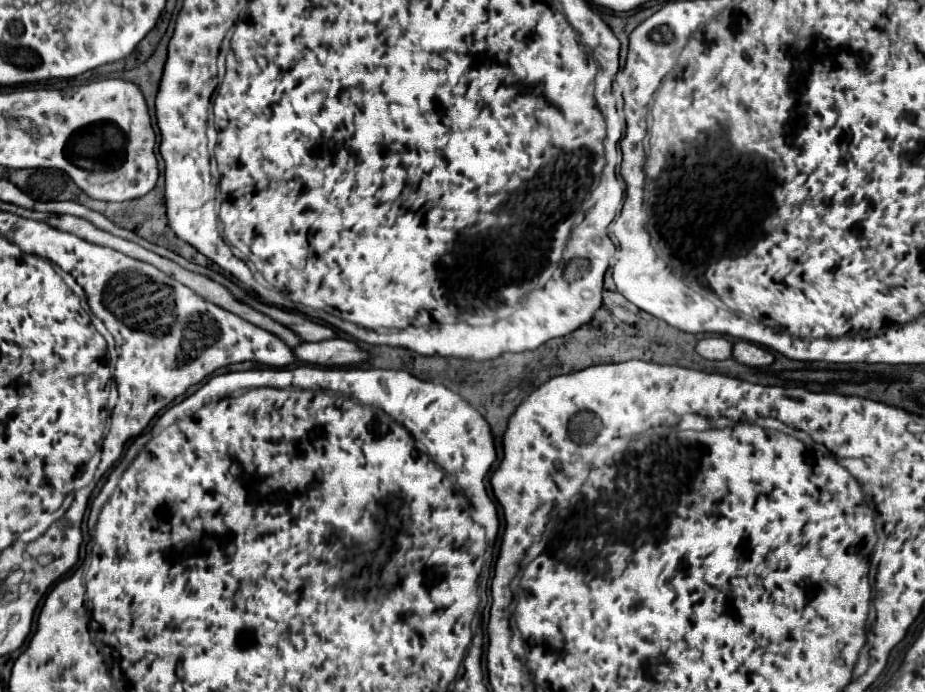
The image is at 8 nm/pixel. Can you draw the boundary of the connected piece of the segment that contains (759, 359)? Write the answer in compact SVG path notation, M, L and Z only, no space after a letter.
M738 341L734 345L734 359L748 367L770 367L774 363L774 355L768 349L748 341Z

